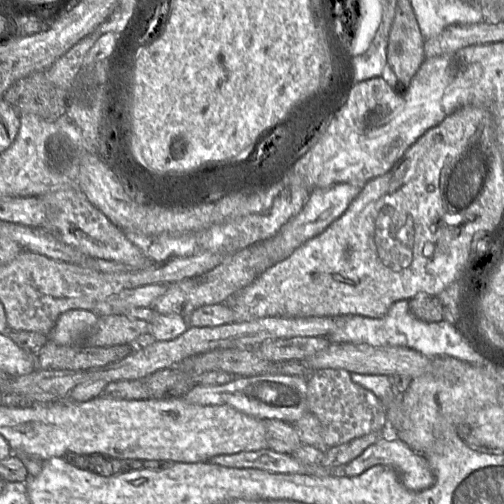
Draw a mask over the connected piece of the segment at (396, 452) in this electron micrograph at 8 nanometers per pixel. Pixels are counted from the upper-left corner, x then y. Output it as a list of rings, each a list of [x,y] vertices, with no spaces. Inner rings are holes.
[[[386,432],[346,464],[344,474],[348,477],[358,476],[376,465],[392,468],[405,488],[411,491],[423,491],[435,483],[435,476],[426,457]]]

